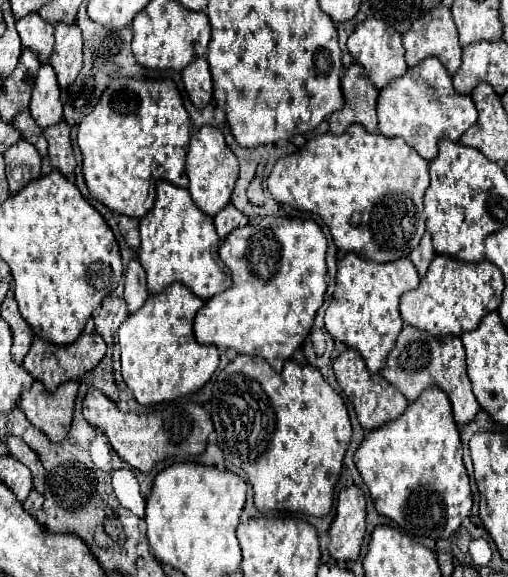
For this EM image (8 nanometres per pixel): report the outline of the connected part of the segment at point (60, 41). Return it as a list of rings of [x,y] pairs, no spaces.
[[[75,23],[55,25],[55,47],[49,57],[49,63],[57,73],[61,89],[69,87],[81,71],[81,47],[83,47],[81,31]]]

